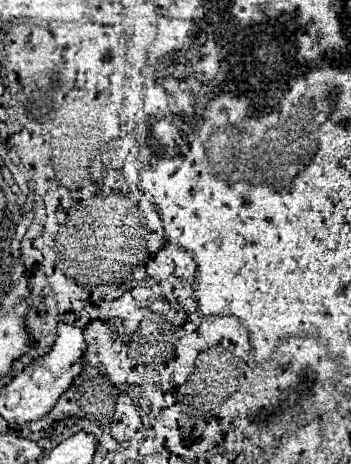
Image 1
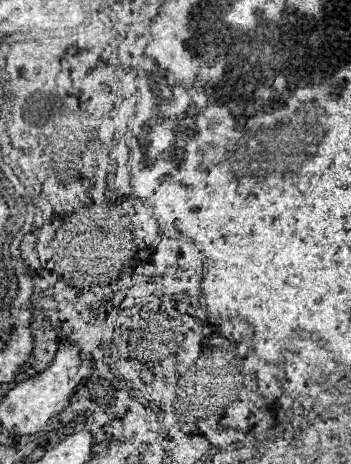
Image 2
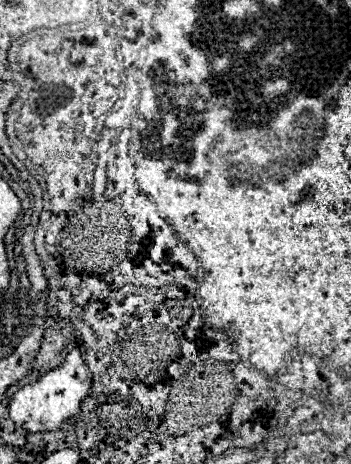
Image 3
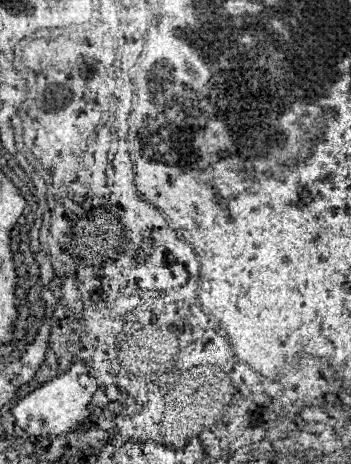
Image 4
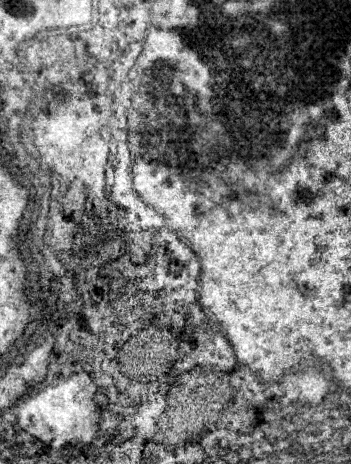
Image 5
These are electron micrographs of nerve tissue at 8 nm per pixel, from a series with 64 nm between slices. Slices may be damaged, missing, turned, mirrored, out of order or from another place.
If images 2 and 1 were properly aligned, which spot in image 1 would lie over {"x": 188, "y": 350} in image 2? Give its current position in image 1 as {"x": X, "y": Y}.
{"x": 183, "y": 357}

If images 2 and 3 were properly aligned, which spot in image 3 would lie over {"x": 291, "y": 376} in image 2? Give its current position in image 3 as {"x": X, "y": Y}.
{"x": 286, "y": 383}

